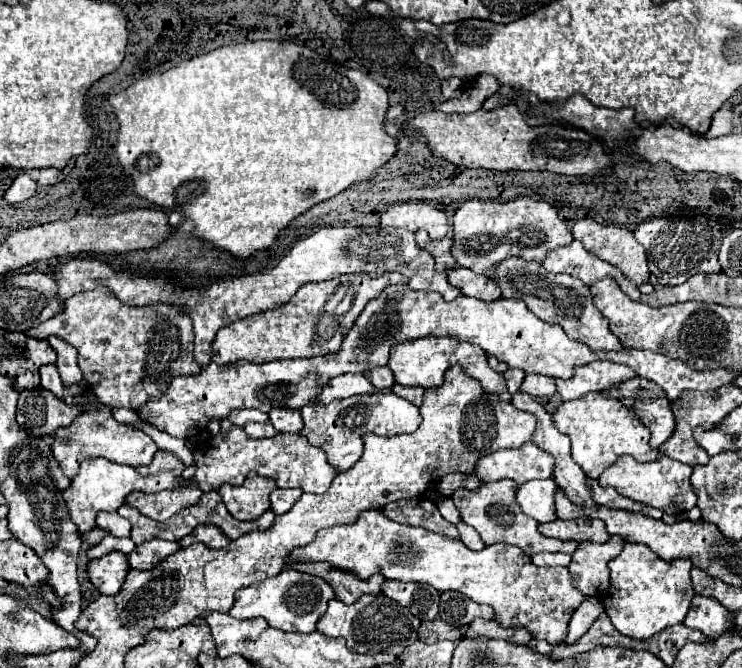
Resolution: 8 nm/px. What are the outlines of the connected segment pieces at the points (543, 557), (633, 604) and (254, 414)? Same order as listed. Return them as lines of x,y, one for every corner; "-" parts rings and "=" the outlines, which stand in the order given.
536,553
532,561
538,567
558,567
558,565
568,565
572,557
566,553
=
626,543
622,553
608,565
610,589
604,599
604,609
612,619
612,625
628,637
648,639
654,633
682,623
690,607
690,599
696,595
690,581
690,559
674,559
672,563
662,561
646,545
=
234,409
224,419
228,419
232,425
246,425
246,423
262,423
264,419
268,419
268,415
258,409

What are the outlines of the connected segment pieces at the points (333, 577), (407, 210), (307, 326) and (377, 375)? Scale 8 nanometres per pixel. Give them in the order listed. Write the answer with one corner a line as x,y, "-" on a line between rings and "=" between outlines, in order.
294,561
290,563
292,569
300,573
310,573
316,577
322,577
336,593
336,597
344,603
354,603
360,595
364,593
380,593
380,587
384,583
382,575
372,575
372,579
358,579
354,573
342,571
338,567
332,567
330,563
304,563
304,561
=
398,203
382,213
382,225
404,227
408,231
426,229
432,239
444,239
448,233
446,213
430,203
=
384,273
380,277
340,275
332,281
306,283
286,305
250,315
220,329
214,341
214,361
236,363
240,359
246,359
252,363
268,363
274,359
318,357
338,353
342,339
354,327
354,321
364,311
366,303
376,299
384,291
384,287
392,283
408,283
408,279
402,273
=
374,367
366,373
366,377
370,379
370,383
374,387
378,387
378,391
384,391
384,389
392,389
394,385
394,377
392,373
388,371
388,367

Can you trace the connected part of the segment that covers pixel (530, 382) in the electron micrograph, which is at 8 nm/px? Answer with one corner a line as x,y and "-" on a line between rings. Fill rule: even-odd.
526,375
522,387
522,393
528,393
532,397
540,397
540,399
548,399
556,393
556,385
554,379
550,377
542,377
542,375

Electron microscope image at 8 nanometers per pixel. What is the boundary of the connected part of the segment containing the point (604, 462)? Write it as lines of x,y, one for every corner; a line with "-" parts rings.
586,393
580,399
564,401
552,413
558,431
572,441
572,459
582,467
588,477
600,477
620,455
632,455
636,461
658,461
664,453
650,447
650,431
644,423
626,409
620,401
604,397
602,393

